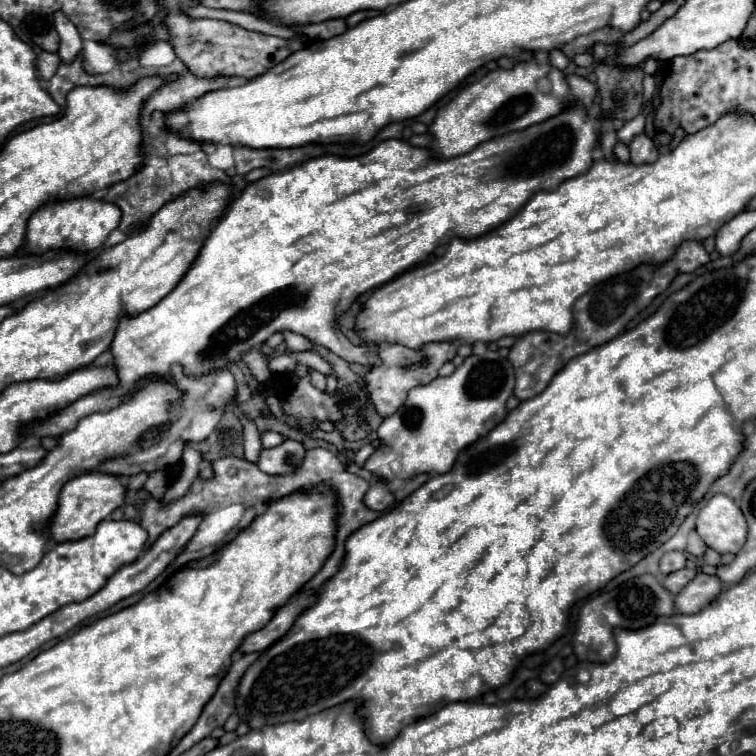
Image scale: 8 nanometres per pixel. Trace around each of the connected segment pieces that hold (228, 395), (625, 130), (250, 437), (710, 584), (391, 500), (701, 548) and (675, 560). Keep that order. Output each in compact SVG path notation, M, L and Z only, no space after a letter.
M173 364L171 366L171 376L173 376L175 384L179 386L179 390L183 390L183 400L181 400L177 418L169 426L167 434L157 444L137 448L135 452L131 452L131 456L125 456L123 460L111 460L111 464L103 464L101 470L109 472L109 474L119 474L119 476L129 478L129 476L139 474L139 472L155 472L155 470L173 468L183 458L185 442L205 440L213 432L213 428L217 426L219 418L223 416L223 408L235 398L235 378L229 368L217 368L217 370L209 370L205 374L189 376L189 374L185 374L181 364Z
M643 114L635 116L635 118L633 118L633 120L629 120L623 128L619 128L619 130L617 130L617 138L619 138L619 142L629 144L637 134L641 134L641 132L643 132L643 126L645 126L645 116L643 116Z
M237 412L241 424L243 424L243 438L245 438L245 458L249 462L257 462L259 458L259 450L261 450L261 434L255 426L255 422L251 418L247 418L245 414Z
M699 572L677 596L675 596L675 610L679 614L695 614L703 606L707 606L725 584L717 576L707 576Z
M383 480L371 482L371 488L367 490L367 496L365 496L365 504L371 510L379 510L379 512L385 512L387 508L391 508L395 504L395 496L393 492L389 492L387 482Z
M695 530L689 534L687 540L689 540L689 542L687 542L687 552L693 554L693 556L697 556L697 558L701 558L701 556L705 554L705 550L707 550L707 544L699 538L699 534L697 534Z
M673 550L673 552L667 552L667 554L661 558L659 570L661 570L661 574L667 576L667 574L671 574L671 572L675 572L675 570L681 570L685 564L687 564L685 552Z

